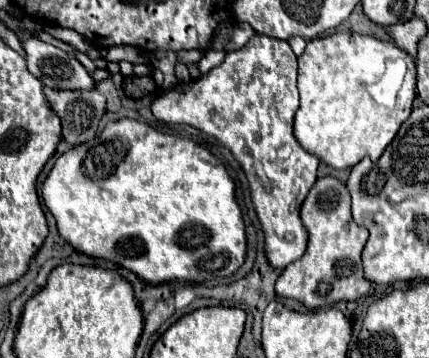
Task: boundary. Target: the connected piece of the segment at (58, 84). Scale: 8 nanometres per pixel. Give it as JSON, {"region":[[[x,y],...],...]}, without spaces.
{"region":[[[22,39],[28,71],[50,89],[92,89],[88,71],[66,51],[40,39]]]}

